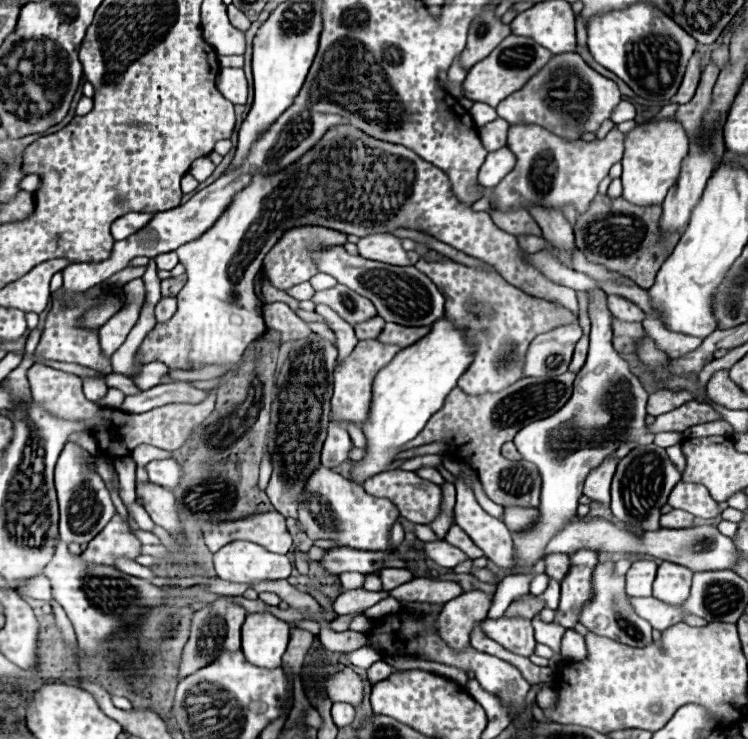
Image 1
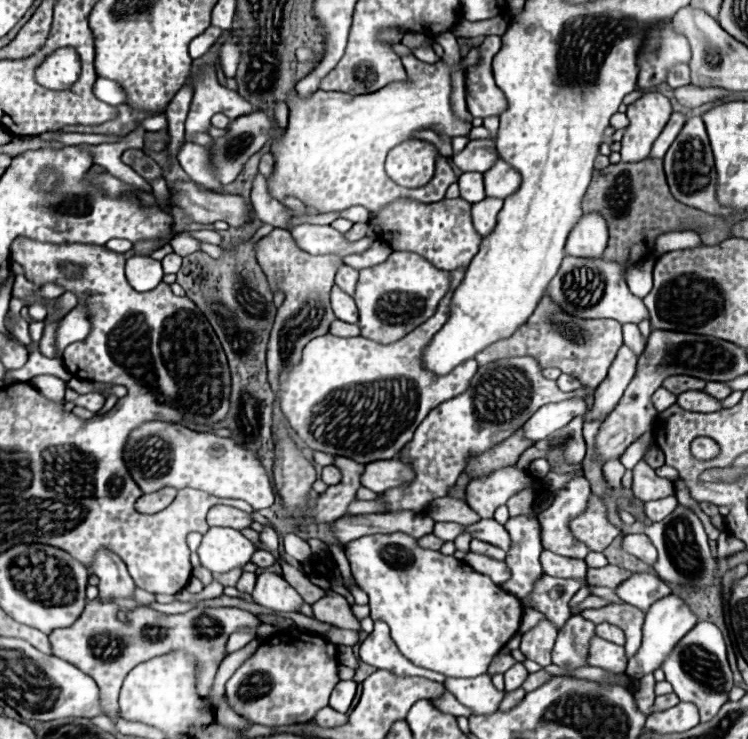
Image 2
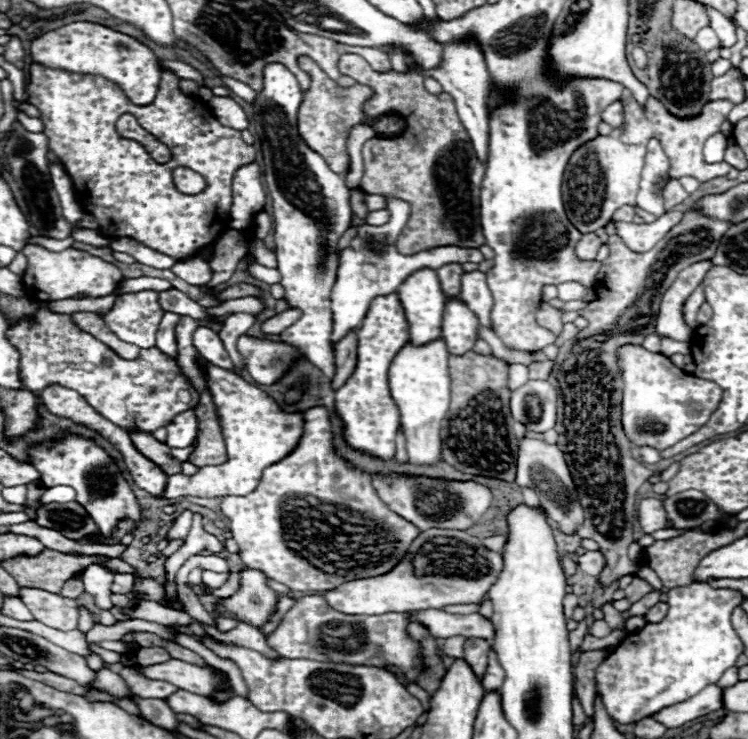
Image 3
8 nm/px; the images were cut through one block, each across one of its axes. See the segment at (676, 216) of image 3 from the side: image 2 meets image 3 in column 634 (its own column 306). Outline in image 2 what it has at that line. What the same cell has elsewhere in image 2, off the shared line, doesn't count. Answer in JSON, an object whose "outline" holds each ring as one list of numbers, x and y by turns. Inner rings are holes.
{"outline":[[300,224,292,228,292,238,296,244,306,250,308,254,338,254,350,256,356,252,364,252,372,240,362,238,356,244,348,244,340,232,336,232,332,226,318,226,318,224]]}

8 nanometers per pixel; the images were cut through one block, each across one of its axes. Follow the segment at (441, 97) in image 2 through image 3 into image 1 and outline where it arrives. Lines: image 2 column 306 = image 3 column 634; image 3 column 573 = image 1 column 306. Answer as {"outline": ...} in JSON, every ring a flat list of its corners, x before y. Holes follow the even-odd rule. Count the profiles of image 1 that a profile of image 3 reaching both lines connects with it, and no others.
{"outline":[[334,126,330,128,324,138,296,164,288,166,286,170,274,176,254,174,250,186,246,186,228,210,220,216,220,220,196,242,188,242,176,250,180,262,186,268,186,284,178,294,178,310,172,320,166,324,156,324,156,328,146,336,140,346,138,356,142,362,160,360,168,368,180,370,198,370,212,364,226,364,236,362,246,346,258,338,266,330,262,320,262,302,254,294,254,276,258,274,264,256,268,250,278,242,284,230,302,224,318,224,332,230,340,230,346,234,356,234,360,238,370,234,382,234,392,230,420,230,444,244,450,244,456,250,466,252,468,256,480,258,492,266,512,284,524,290,530,296,546,298,550,302,560,302,572,312,580,312,578,300,572,288,554,284,546,280,534,266,518,254,518,240,516,236,500,230,488,212,472,212,470,206,458,204,450,190,448,176,438,170,434,164,422,160,418,154,406,148,394,148,390,142,380,142,376,138,366,136,364,132,352,126]]}

